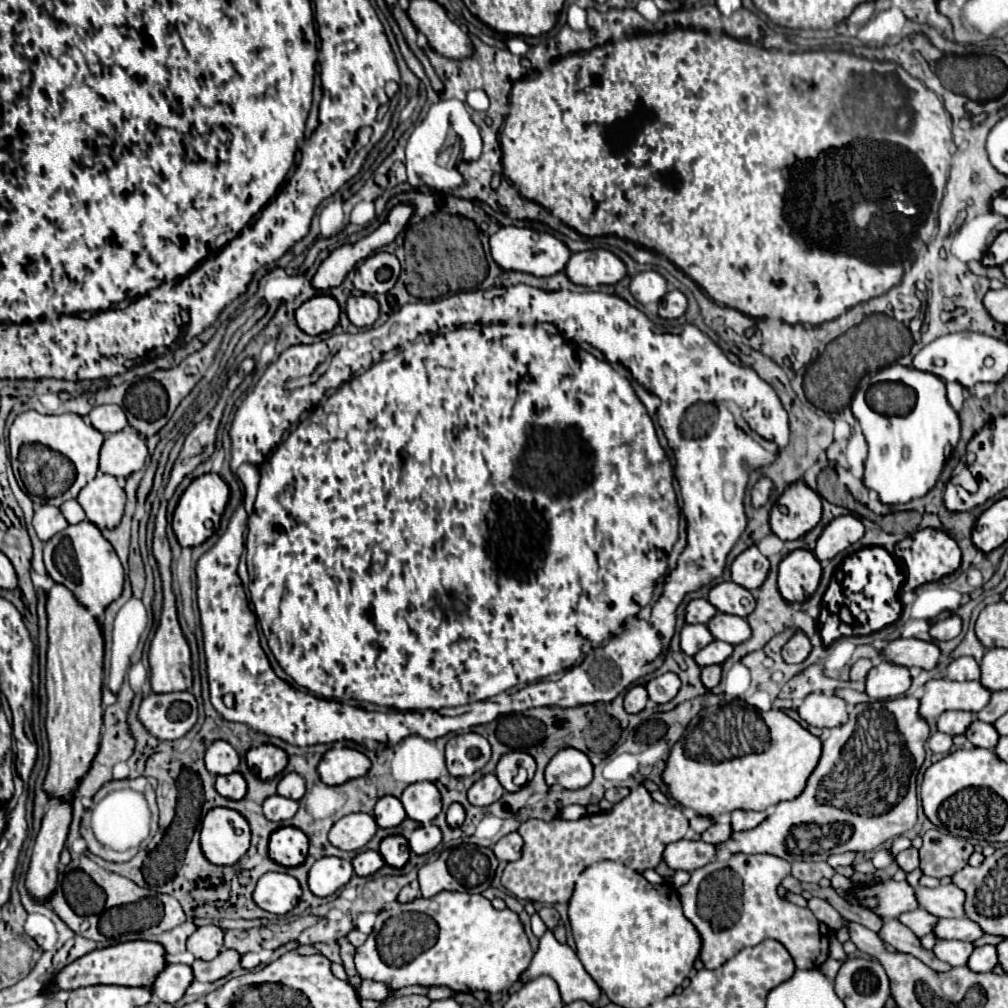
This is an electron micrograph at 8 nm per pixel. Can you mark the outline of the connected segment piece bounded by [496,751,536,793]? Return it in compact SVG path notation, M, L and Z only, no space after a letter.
M510 751L506 755L502 755L502 759L498 761L498 767L496 767L496 777L498 781L502 783L502 787L510 793L518 791L520 787L514 785L514 775L518 773L518 769L524 767L528 771L528 779L534 777L534 769L536 769L536 763L534 763L534 757L526 751Z

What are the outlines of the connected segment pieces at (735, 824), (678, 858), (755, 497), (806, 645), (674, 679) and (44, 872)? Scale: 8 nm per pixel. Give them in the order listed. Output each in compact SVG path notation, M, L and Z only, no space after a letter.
M734 811L732 813L732 831L748 831L760 825L766 819L764 811Z
M680 839L678 843L670 843L670 847L666 847L666 851L662 853L664 863L672 871L682 869L688 873L704 867L714 857L716 857L714 845L704 843L704 841L688 841L688 839Z
M760 477L758 483L752 487L752 507L758 509L758 507L766 505L770 493L772 493L772 481L766 477Z
M798 631L782 647L782 659L786 663L802 663L810 655L810 651L812 651L812 645L808 637L802 631Z
M664 673L660 677L654 677L646 683L646 691L648 691L648 697L654 701L654 703L668 703L676 697L680 689L680 679L678 675L674 673Z
M50 797L44 819L42 819L42 827L40 833L36 837L34 843L34 853L32 853L32 861L30 861L30 871L26 877L26 887L30 891L32 897L36 897L40 903L48 901L48 897L54 893L56 889L56 879L58 879L58 863L60 863L60 851L64 847L66 835L68 835L68 827L72 823L72 801L68 799L54 799Z

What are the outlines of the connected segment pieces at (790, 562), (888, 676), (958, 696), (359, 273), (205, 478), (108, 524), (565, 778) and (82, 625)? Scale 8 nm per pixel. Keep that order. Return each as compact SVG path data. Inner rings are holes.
M808 549L788 553L778 569L778 589L790 603L804 603L820 583L820 563Z
M882 659L866 675L866 695L878 701L886 701L886 699L904 695L908 687L910 687L908 669L900 665L892 665L886 659Z
M930 679L926 691L920 699L918 715L930 721L948 709L960 709L976 713L990 701L992 691L984 689L978 681L950 681L950 679Z
M374 253L356 269L354 287L362 293L386 293L394 287L401 273L401 265L395 255Z
M206 473L188 485L188 489L178 501L178 507L174 511L174 521L172 521L174 533L182 547L202 545L216 531L216 527L220 525L220 517L226 509L228 497L230 497L228 483L218 473Z
M98 473L78 495L78 503L82 505L88 521L98 529L118 527L124 515L124 501L126 495L116 477L104 473Z
M574 749L558 751L546 765L546 783L560 785L564 789L580 789L592 781L592 763L590 759Z
M64 585L52 587L46 611L50 637L46 663L46 731L50 741L50 767L44 781L44 789L48 795L68 797L86 775L100 745L104 639L98 621L90 615L88 609L78 605L74 595Z

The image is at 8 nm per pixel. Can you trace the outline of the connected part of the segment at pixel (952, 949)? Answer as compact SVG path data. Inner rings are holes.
M938 941L932 951L938 959L950 963L952 967L960 967L966 965L972 949L974 949L972 943L964 943L964 941Z

